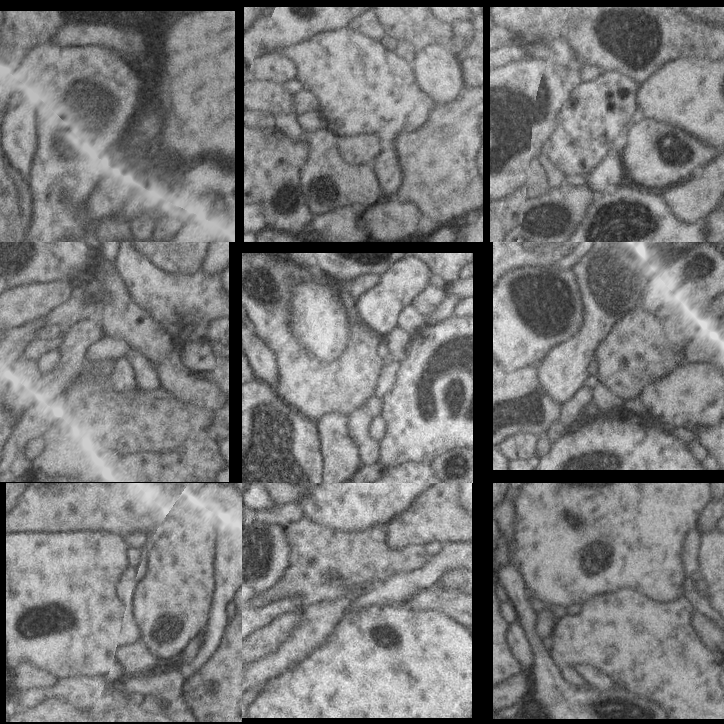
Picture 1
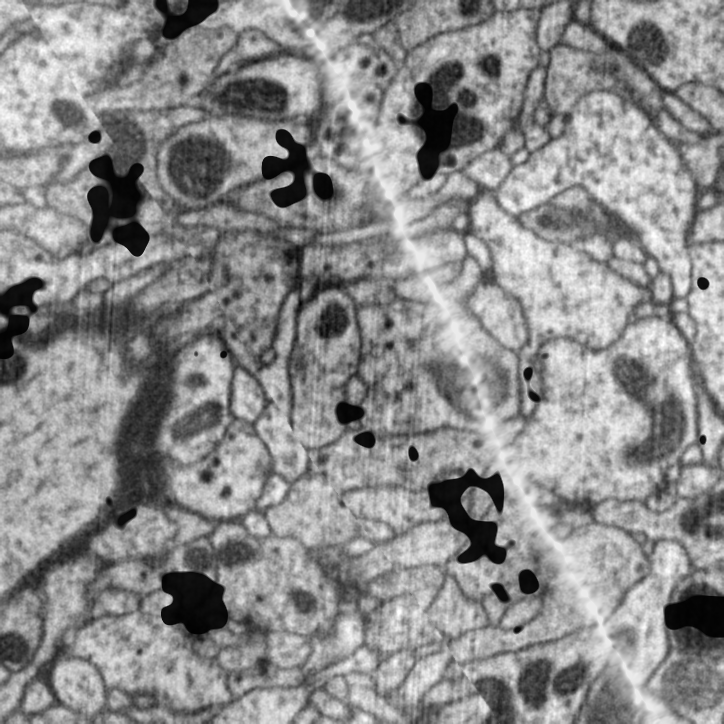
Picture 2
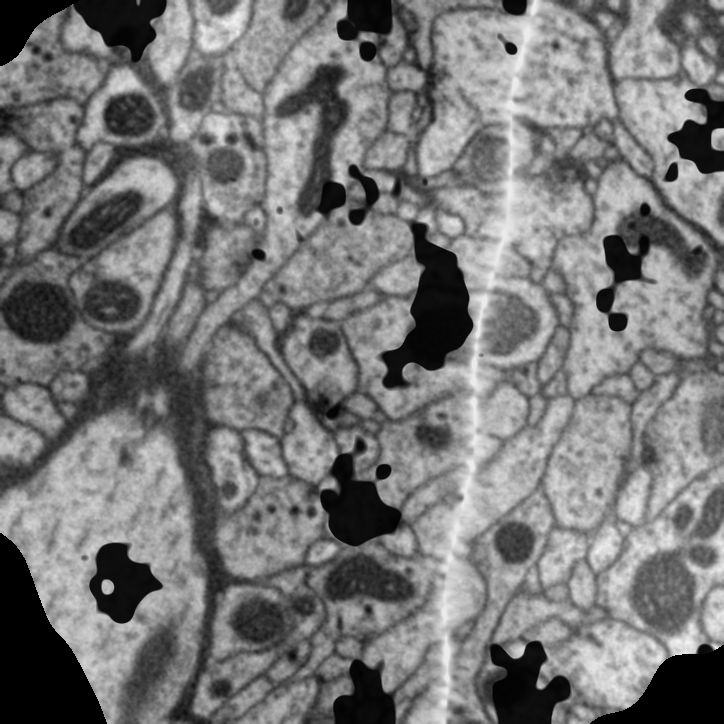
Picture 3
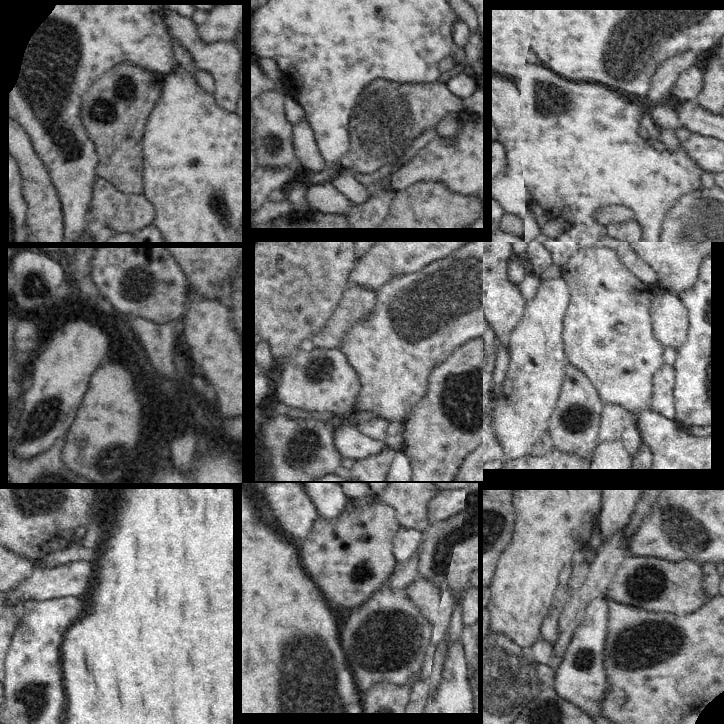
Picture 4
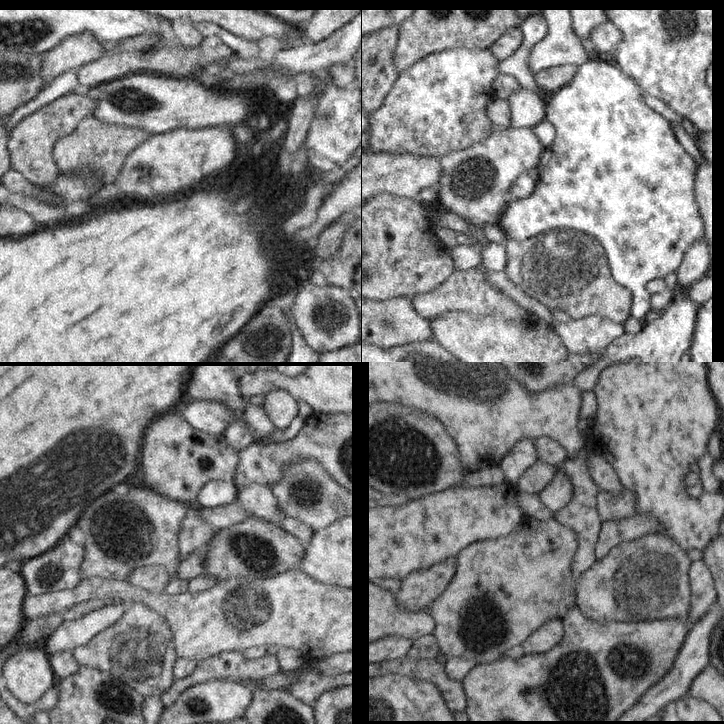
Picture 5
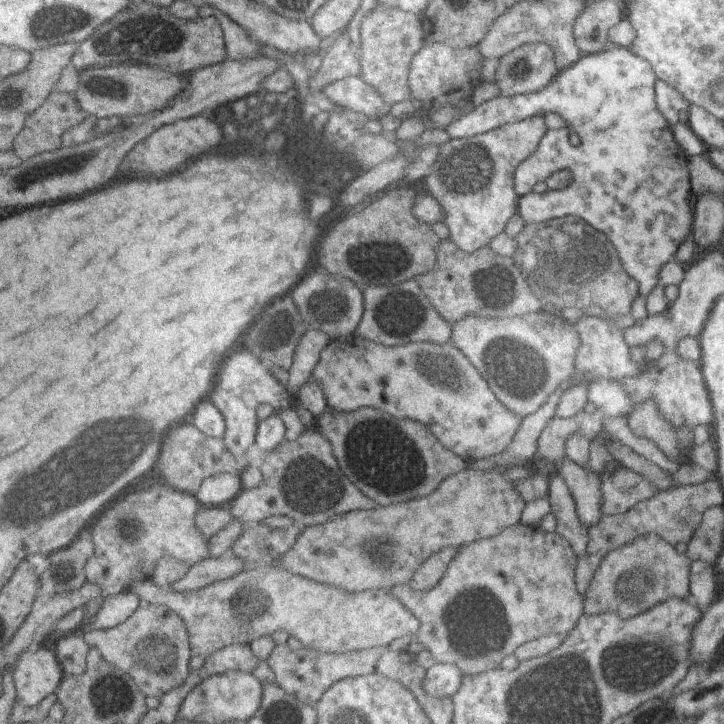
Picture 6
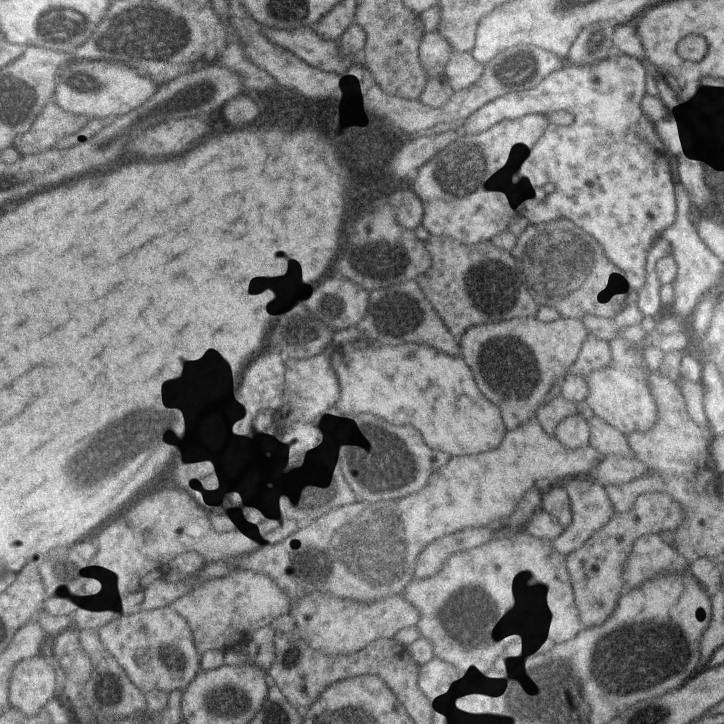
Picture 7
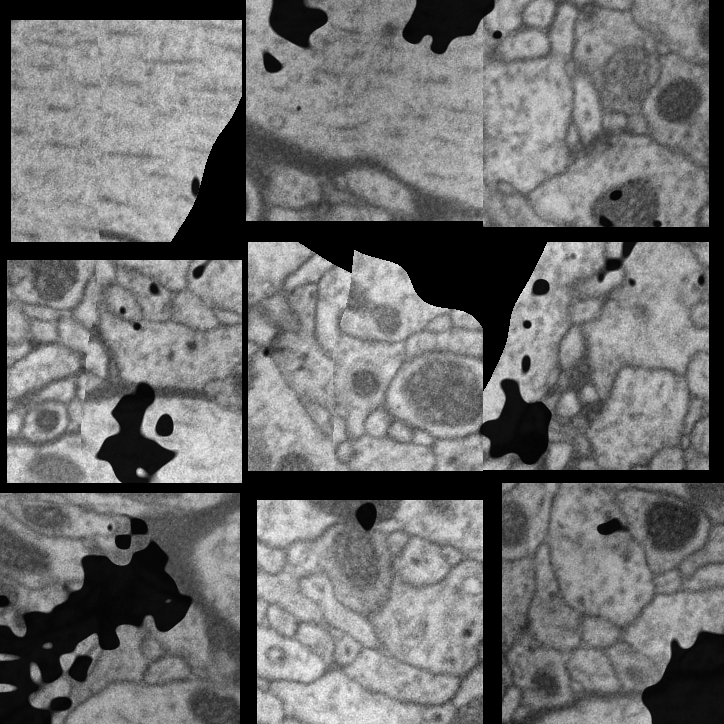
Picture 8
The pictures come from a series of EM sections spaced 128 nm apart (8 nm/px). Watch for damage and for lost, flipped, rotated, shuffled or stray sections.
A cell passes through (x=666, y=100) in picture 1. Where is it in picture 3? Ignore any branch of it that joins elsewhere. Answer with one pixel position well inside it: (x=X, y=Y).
(x=114, y=290)

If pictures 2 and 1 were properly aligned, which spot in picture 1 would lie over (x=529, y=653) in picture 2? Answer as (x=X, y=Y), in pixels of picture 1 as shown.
(x=696, y=288)

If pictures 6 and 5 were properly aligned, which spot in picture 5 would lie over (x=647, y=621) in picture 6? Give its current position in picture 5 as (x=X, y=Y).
(x=654, y=617)

